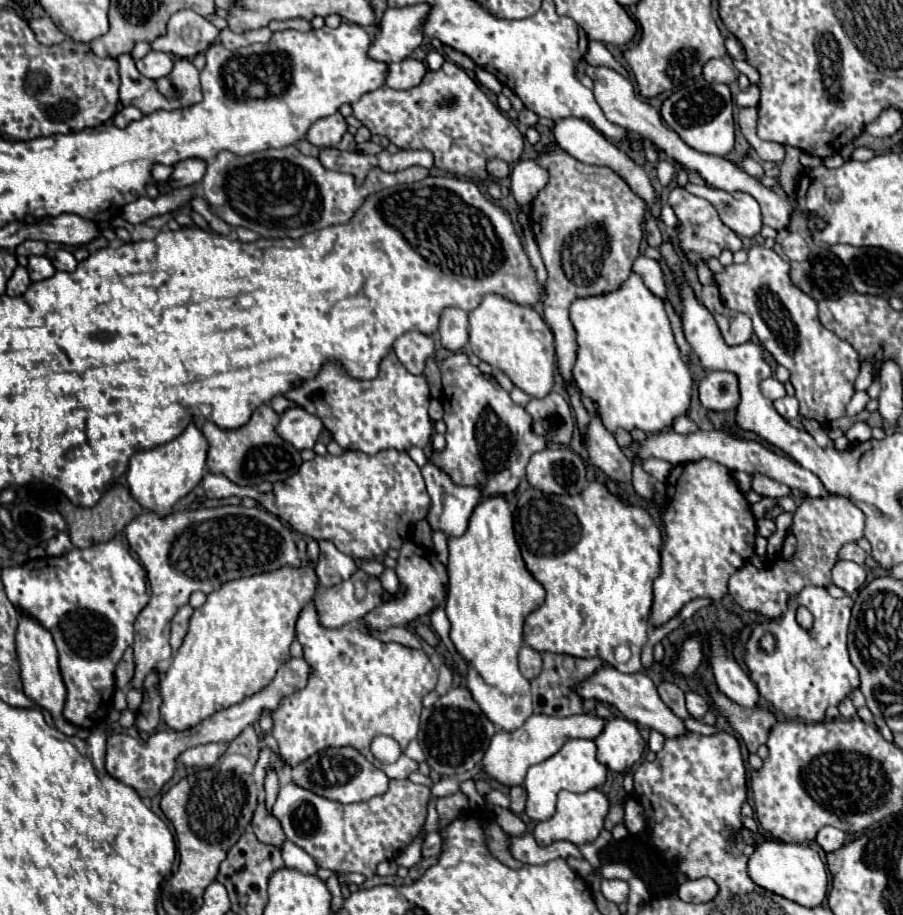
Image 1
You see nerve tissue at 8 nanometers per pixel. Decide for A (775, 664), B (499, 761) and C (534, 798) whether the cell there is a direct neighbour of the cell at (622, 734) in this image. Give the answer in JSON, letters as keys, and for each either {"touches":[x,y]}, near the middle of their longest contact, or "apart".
{"A":"apart","B":{"touches":[602,730]},"C":{"touches":[598,759]}}

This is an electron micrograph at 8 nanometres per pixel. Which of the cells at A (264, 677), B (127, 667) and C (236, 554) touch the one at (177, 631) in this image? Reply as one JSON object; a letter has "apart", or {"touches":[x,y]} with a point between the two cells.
{"A":{"touches":[186,632]},"B":"apart","C":{"touches":[169,627]}}

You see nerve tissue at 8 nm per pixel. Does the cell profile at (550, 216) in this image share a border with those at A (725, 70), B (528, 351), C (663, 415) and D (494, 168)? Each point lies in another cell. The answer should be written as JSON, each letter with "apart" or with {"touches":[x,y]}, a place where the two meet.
{"A":"apart","B":{"touches":[552,333]},"C":{"touches":[574,327]},"D":"apart"}

